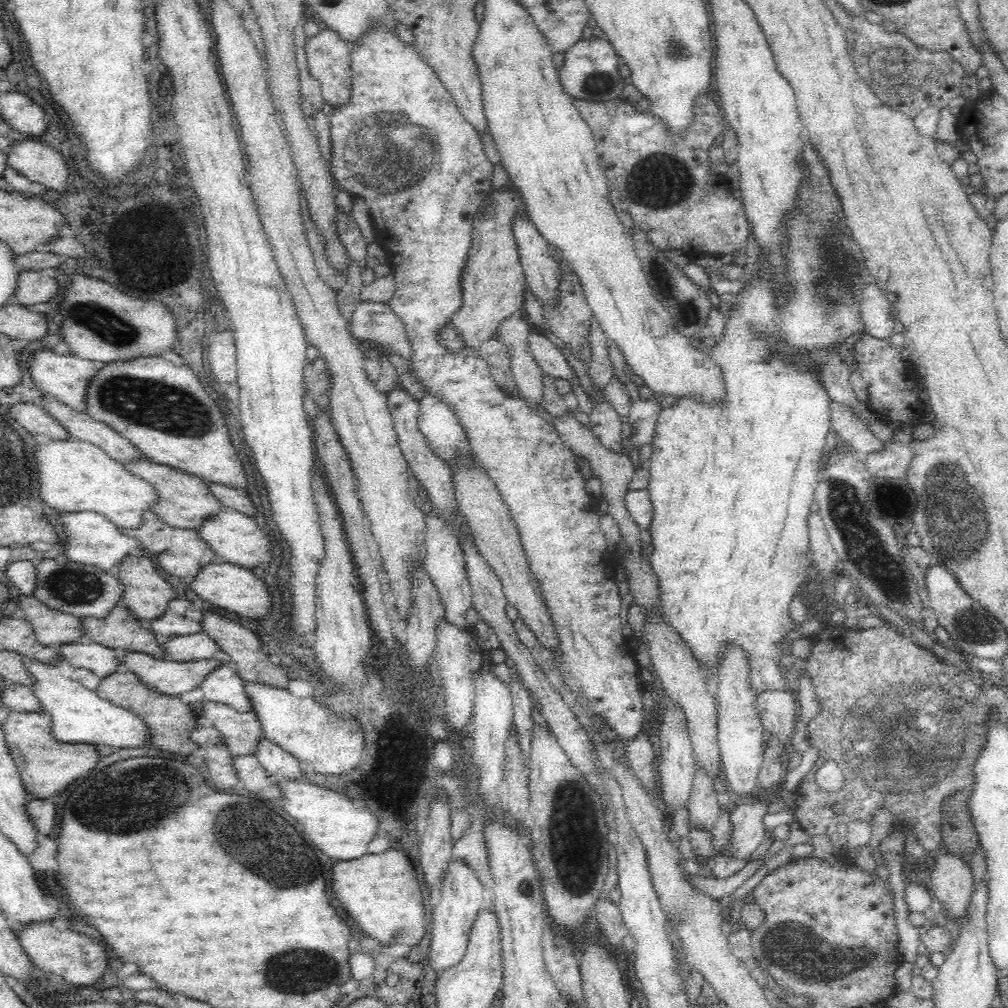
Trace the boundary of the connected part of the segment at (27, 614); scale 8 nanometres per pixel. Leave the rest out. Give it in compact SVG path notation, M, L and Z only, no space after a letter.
M30 595L18 596L19 614L32 624L32 632L44 646L84 641L82 617L60 612Z

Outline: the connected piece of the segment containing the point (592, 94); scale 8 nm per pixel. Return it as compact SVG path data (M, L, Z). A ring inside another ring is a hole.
M592 37L589 40L581 39L564 54L564 65L558 70L560 84L564 91L574 99L586 100L587 102L604 102L620 99L622 89L628 81L620 75L618 62L620 62L620 58L607 38Z

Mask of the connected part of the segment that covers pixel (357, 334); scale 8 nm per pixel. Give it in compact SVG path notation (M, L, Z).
M361 300L347 321L347 329L359 344L367 345L370 348L376 344L386 345L394 354L411 362L411 346L406 338L404 325L388 303Z

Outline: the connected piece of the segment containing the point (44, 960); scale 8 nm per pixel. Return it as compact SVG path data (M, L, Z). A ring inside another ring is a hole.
M44 920L23 928L26 932L17 934L21 946L31 963L40 970L55 974L57 978L62 977L76 986L93 986L94 982L100 982L100 977L104 976L108 968L108 950L100 940L71 929L58 930L53 927L52 920Z

